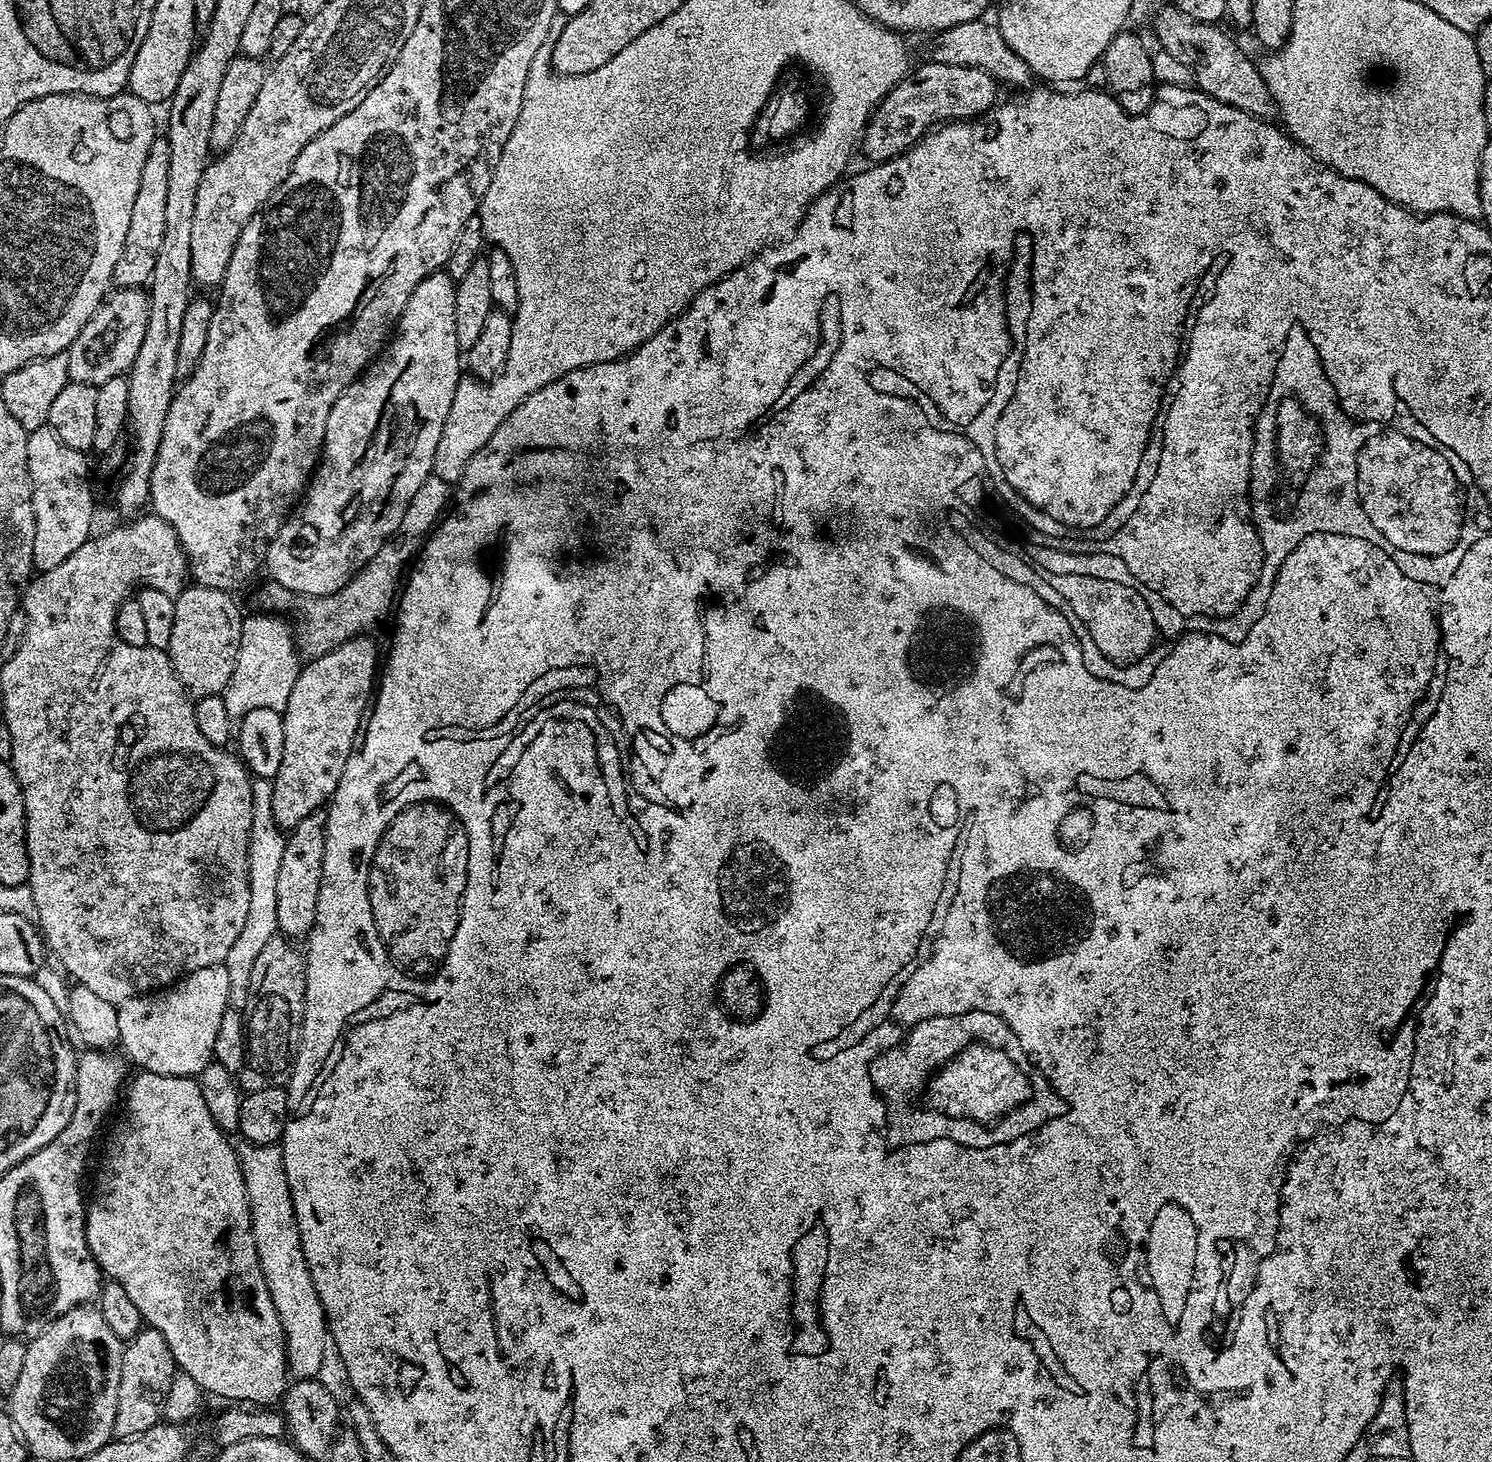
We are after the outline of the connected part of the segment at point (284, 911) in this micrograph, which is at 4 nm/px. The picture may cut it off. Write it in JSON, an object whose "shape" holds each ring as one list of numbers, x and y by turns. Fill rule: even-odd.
{"shape":[[321,810,302,818,284,838,282,863,278,869,278,922,279,935,293,941,307,937,318,914,318,894,322,882,322,858,326,848,327,811]]}

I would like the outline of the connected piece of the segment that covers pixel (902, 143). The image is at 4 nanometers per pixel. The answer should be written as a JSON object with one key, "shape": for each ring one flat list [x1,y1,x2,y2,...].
{"shape":[[925,62,921,68,913,67,908,75,896,84,894,90,886,96,884,101,872,111,872,117,868,120,862,137,862,152,864,148,865,158,872,164,884,165,886,161,901,156,907,148,912,148,927,132,941,124,953,120,983,117,993,111,998,103,996,87,998,87,998,81,991,73,982,69,974,69,971,66,946,66]]}

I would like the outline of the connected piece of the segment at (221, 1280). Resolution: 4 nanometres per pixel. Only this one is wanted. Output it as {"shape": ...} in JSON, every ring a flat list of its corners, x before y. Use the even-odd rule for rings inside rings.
{"shape":[[146,1071,136,1075,122,1100,124,1117,104,1144,96,1185,92,1192,90,1188,84,1214,88,1249,101,1273,126,1290,143,1323,166,1338,177,1369,190,1374,201,1390,228,1400,224,1402,275,1405,286,1391,284,1331,258,1262,237,1149,206,1110,193,1077]]}

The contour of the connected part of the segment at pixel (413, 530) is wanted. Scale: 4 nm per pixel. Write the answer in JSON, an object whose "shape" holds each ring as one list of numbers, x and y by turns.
{"shape":[[433,475,428,476,426,482,418,486,414,498,410,498,398,530,385,542,382,550,378,550,378,554,374,554,374,558,366,562,360,572,355,572,350,582,342,586,342,590,329,596,298,598,296,593,286,590,281,584,265,582,260,588,260,604,264,607,261,609,272,614,289,614,288,612,296,611,294,635,299,651,308,658,326,654,338,647,343,640,352,640,355,636,367,633,367,628,374,627,388,611,388,615,393,611,402,577,410,561,419,553,424,541,445,515,449,504,449,481]]}

